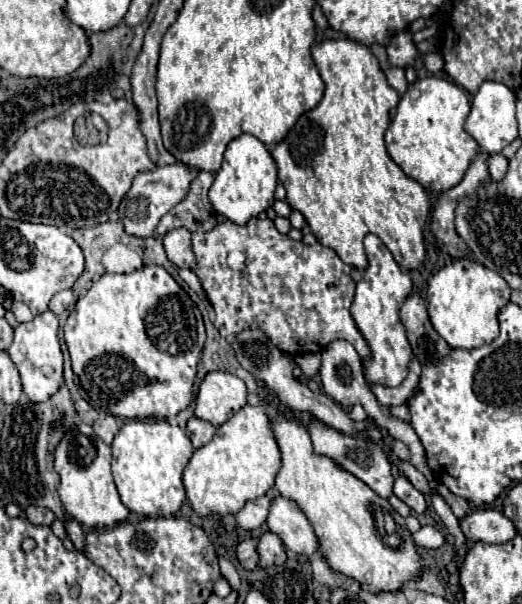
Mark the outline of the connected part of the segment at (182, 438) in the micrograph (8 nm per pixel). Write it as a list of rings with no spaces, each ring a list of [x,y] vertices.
[[[127,421],[113,441],[113,479],[119,491],[123,505],[143,517],[171,517],[179,511],[181,503],[185,501],[185,487],[183,487],[183,469],[193,453],[193,445],[185,431],[179,425],[169,425],[167,421]]]

